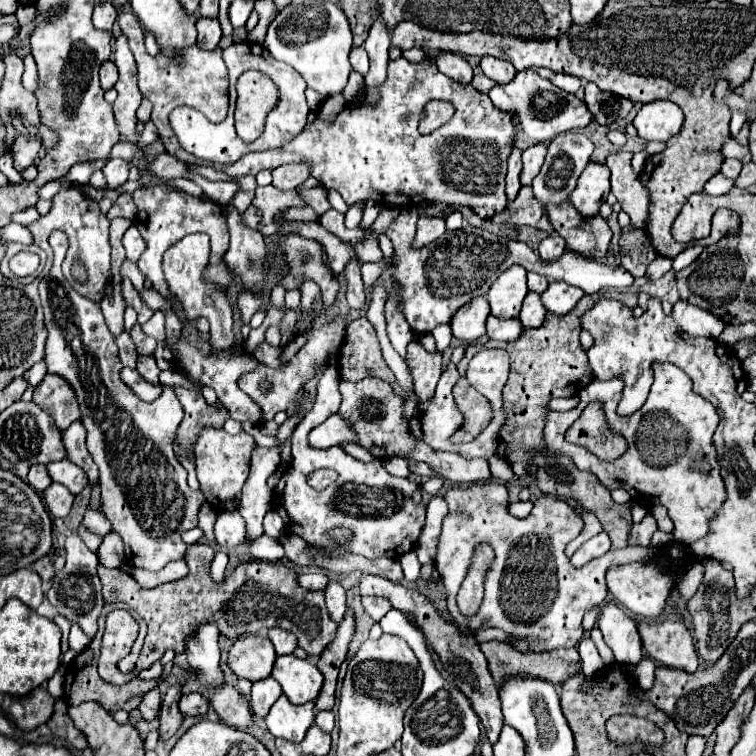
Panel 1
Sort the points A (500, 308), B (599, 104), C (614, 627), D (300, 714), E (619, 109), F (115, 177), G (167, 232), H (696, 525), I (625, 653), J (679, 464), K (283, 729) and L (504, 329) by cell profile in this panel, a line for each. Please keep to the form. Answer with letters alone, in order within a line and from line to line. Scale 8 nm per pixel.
A
B E
C I
D K
F
G
H J
L

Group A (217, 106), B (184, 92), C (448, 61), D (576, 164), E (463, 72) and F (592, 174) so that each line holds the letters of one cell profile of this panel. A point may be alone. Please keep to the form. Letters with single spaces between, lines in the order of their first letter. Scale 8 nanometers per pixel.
A B
C E
D
F

